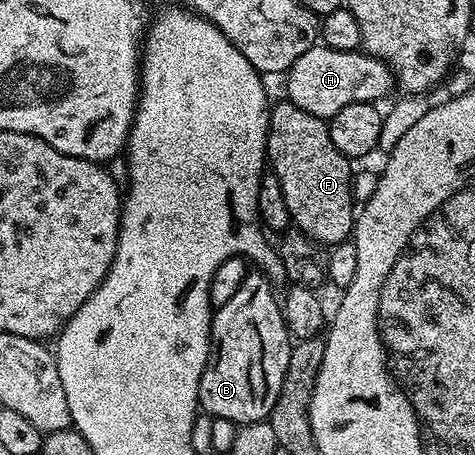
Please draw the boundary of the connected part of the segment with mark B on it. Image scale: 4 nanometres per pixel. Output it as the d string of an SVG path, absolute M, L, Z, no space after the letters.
M258 270L246 271L243 282L239 286L239 290L235 290L235 295L233 295L233 297L231 297L222 308L216 309L216 311L212 313L211 323L209 325L209 357L207 358L207 366L201 375L197 399L200 407L204 409L208 415L218 420L229 420L232 424L238 426L268 421L271 410L275 406L275 398L279 398L279 386L283 386L283 374L287 374L287 362L289 361L291 337L289 331L285 329L285 319L281 313L278 293L273 293L273 288L269 284L272 284L270 277L266 276L264 272Z

